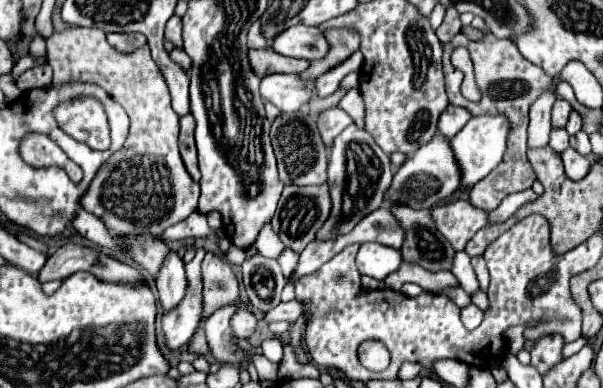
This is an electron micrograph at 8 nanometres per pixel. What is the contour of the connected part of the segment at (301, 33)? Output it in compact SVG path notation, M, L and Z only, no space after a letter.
M293 26L275 38L273 50L281 56L303 58L303 60L321 60L329 52L329 42L317 26Z

